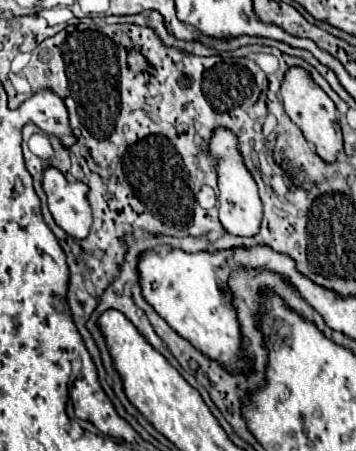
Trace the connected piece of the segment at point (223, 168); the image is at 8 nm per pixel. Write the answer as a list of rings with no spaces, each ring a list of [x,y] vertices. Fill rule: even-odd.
[[[226,128],[216,130],[210,144],[208,144],[208,152],[218,160],[218,188],[220,188],[218,200],[220,200],[220,224],[222,224],[222,228],[232,236],[242,236],[242,238],[256,236],[260,222],[262,222],[262,202],[258,196],[256,182],[250,176],[250,172],[246,170],[242,156],[238,152],[236,136]]]

